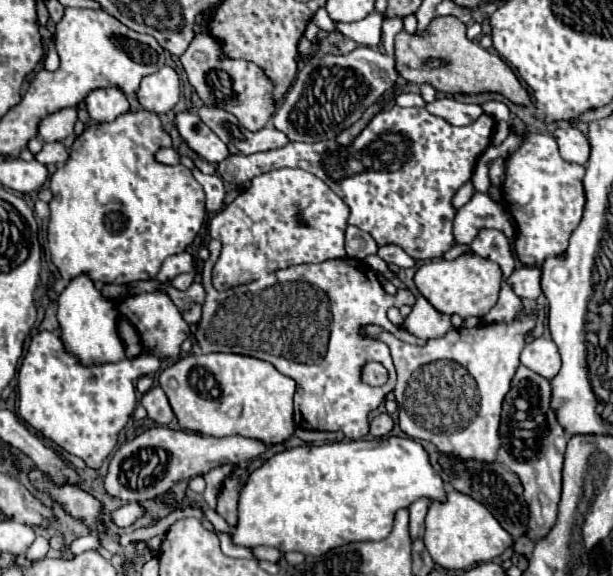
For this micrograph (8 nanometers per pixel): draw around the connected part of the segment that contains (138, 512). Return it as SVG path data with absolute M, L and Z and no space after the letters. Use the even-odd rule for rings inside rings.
M130 502L130 504L124 504L120 508L116 508L110 516L110 520L120 526L120 528L128 528L132 526L138 518L142 518L146 514L146 508L140 504L140 502Z

